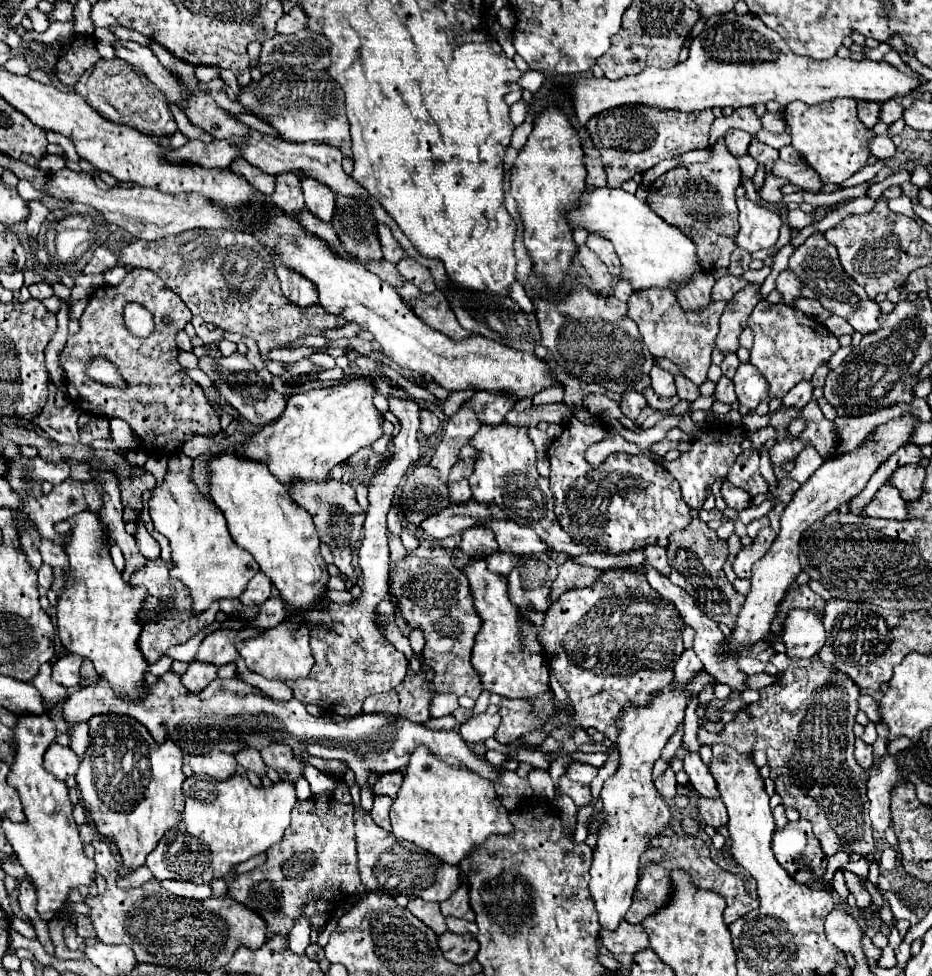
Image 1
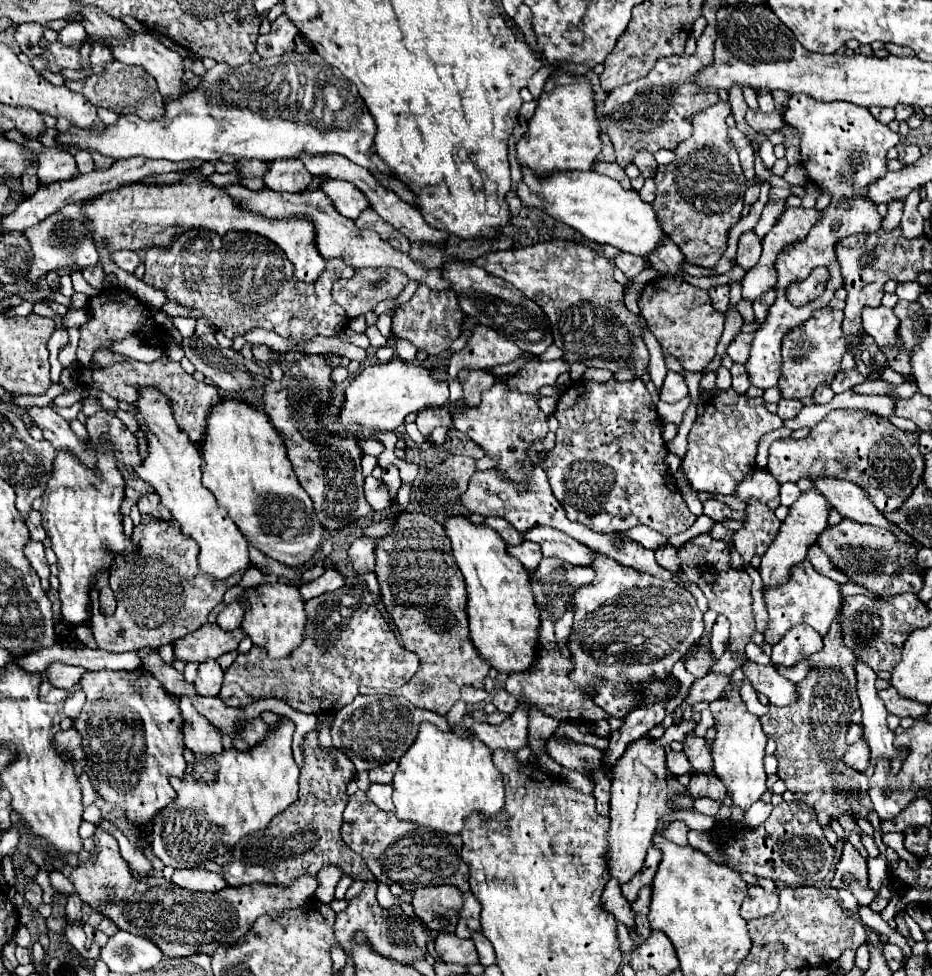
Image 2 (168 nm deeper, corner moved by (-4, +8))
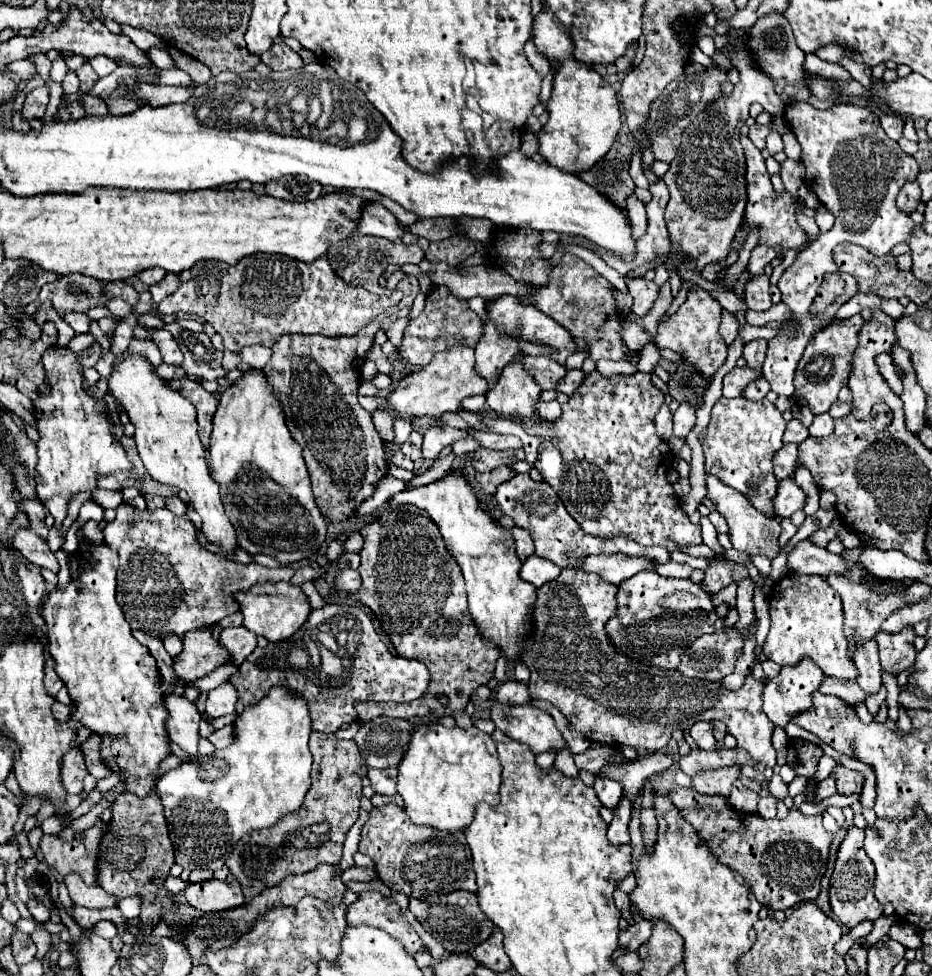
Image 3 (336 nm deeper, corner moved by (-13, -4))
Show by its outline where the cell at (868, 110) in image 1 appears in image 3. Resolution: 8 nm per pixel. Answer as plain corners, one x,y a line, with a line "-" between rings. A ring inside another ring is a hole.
881,116
879,118
881,120
881,126
883,126
883,130
885,130
885,134
891,138
891,140
899,140
901,138
901,132
903,132
903,120
899,120
899,118
895,118
895,116

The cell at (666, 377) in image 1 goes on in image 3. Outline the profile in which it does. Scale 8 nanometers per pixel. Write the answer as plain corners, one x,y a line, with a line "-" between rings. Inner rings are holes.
683,402
679,404
679,408
673,414
673,434
677,438
685,438
689,434
689,430
695,424
695,408
691,402

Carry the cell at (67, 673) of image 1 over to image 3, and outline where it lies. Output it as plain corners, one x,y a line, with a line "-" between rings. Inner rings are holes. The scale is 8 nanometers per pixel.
51,660
45,664
45,688
47,688
47,692
49,692
53,698
55,698
57,692
63,688
63,680
57,678
57,672
53,670
53,662
51,662

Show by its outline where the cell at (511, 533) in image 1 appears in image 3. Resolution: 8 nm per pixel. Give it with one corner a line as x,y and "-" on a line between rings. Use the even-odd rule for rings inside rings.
601,554
601,556
587,556
587,560
583,560
583,564
579,568
585,572
595,572
603,580
609,580
611,584
619,584
619,582
631,578
633,574
637,574
641,570
655,568
655,564
649,562
647,558

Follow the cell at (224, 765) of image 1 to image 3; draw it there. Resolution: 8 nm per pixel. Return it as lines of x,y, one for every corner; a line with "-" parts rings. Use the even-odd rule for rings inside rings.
167,694
165,706
169,710
167,720
169,738
191,758
195,758
199,746
199,720
201,720
195,702
189,702
187,698
177,694

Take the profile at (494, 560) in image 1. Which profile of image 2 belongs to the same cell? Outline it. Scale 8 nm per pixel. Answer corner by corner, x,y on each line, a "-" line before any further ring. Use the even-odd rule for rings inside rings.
524,540
518,546
508,546
508,554
518,558
526,570
534,570
542,560
540,546
536,542
530,542
530,540

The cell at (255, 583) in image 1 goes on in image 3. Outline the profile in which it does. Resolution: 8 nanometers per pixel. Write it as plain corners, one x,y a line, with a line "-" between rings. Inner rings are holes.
239,626
239,628
225,628
219,636
219,642
229,650
231,658
233,658
233,664
241,664
257,646
257,636

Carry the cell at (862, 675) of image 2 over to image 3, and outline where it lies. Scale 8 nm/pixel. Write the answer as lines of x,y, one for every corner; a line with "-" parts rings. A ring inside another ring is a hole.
869,640
863,646
859,646
857,652
855,652
855,656
853,656
853,662
859,668
859,680
857,680
857,684
861,686
861,690
867,696
879,694
879,690
883,686
883,680
881,680
883,672
881,672
875,640

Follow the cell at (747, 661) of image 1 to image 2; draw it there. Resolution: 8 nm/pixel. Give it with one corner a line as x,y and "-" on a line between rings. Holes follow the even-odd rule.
746,644
746,656
748,656
748,660
752,660
752,662
756,662
756,664
770,664
770,656
766,656
762,650
760,650
760,646
756,646
756,644

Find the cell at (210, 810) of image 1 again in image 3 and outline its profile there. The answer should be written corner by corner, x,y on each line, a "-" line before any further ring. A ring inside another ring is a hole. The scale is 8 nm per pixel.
281,686
271,688
259,704
245,708
245,712
237,716
235,730
237,738
229,748
217,750
213,756
193,758
189,764
165,772
157,782
157,792
165,806
169,838
175,848
175,862
185,870
223,868
231,848
235,848
243,836
261,828
271,828
279,818
297,812
311,786
311,752
307,748
311,718
303,698
291,696
291,692

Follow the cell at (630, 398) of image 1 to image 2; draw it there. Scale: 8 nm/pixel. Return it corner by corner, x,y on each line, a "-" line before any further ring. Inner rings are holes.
610,378
602,384
594,380
570,384
560,396
554,416
560,422
556,430
556,446
542,456
540,466
546,470
554,496
570,520
580,522
594,532
626,532
644,524
668,538
688,530
696,522
696,516
688,510
680,490
676,488
674,476
664,466
668,450
660,434
662,420
640,378
630,382

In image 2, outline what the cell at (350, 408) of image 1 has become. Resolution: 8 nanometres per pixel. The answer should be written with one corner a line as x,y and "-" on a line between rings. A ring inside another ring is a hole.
392,360
364,368
346,388
346,404
340,412
338,434
350,434
352,426
366,426
366,436
374,430
398,430
404,424
404,416
420,412
424,408
444,406
448,402
448,382
434,380
434,370
426,368
418,360
404,362

